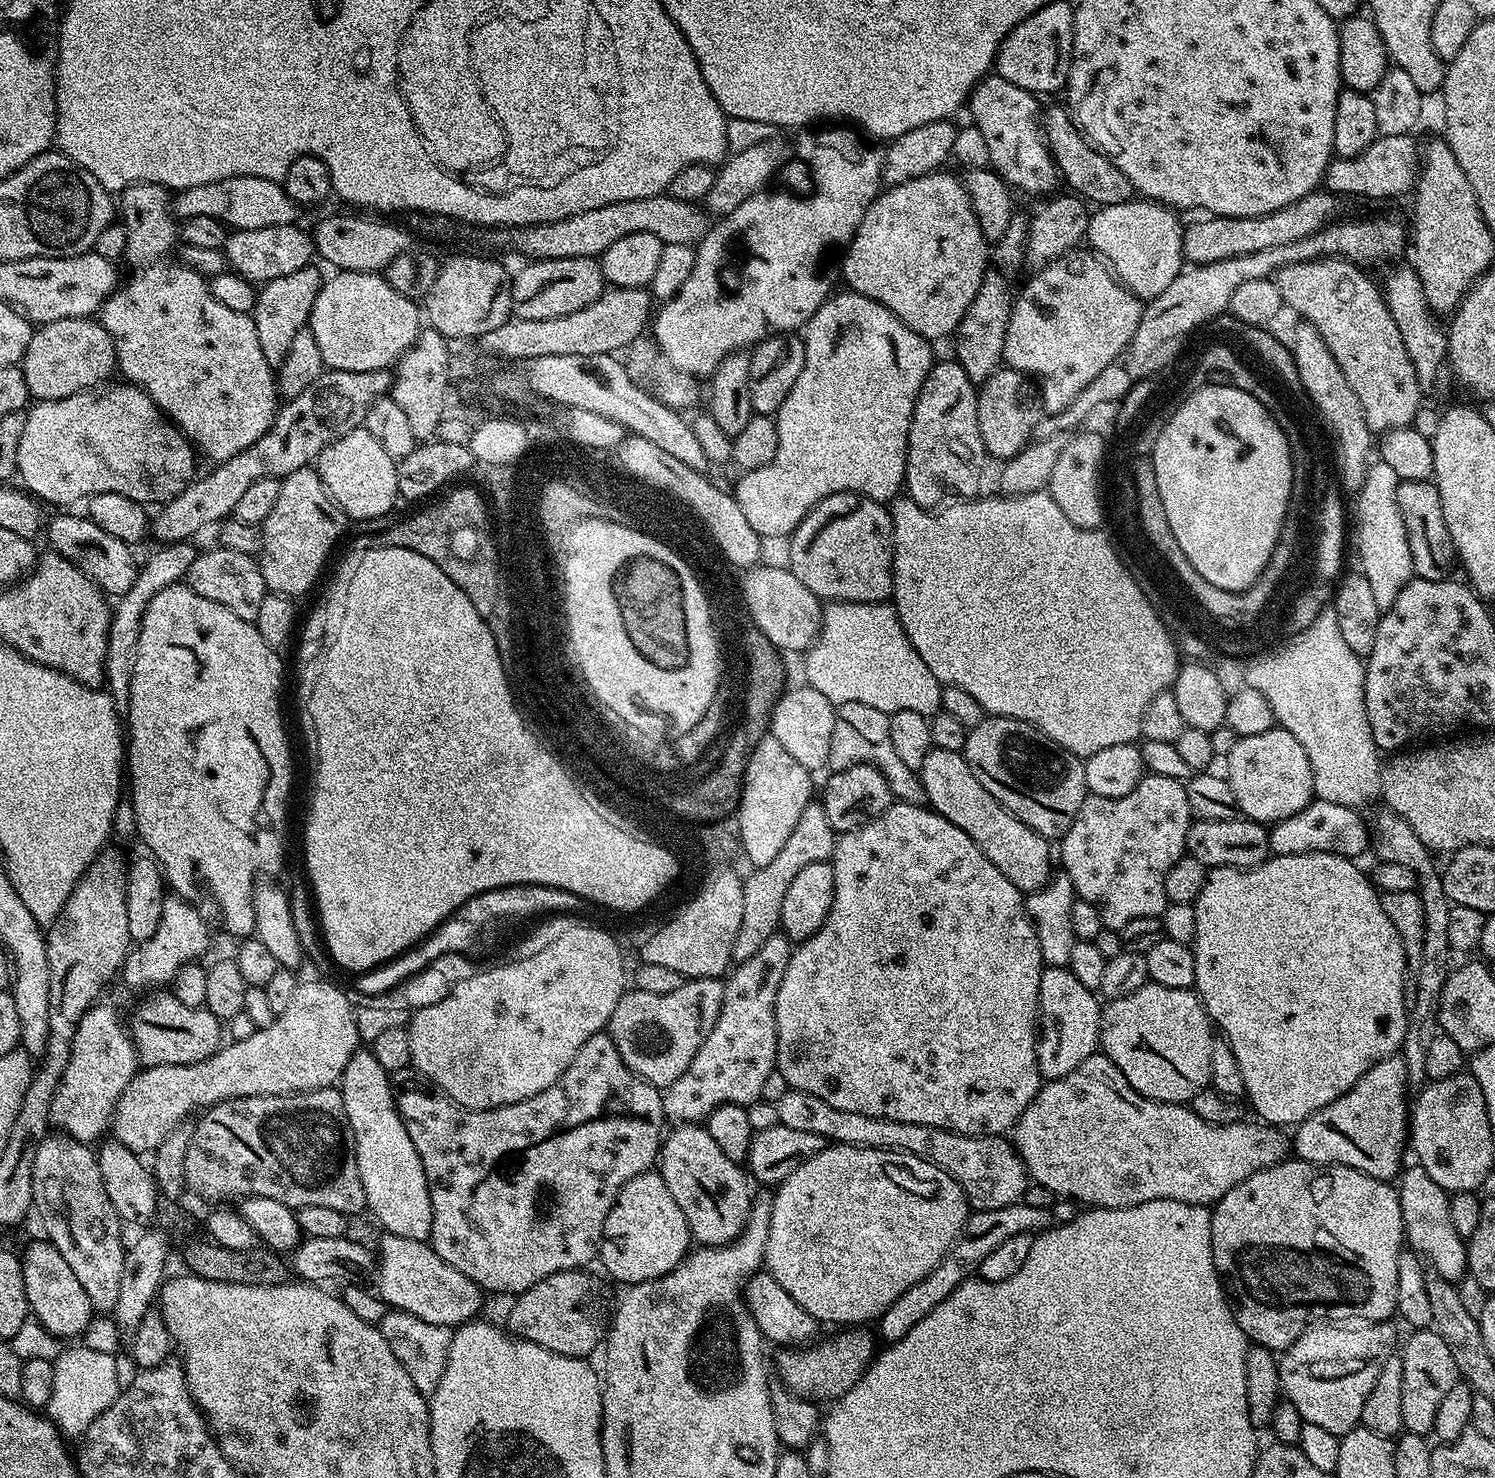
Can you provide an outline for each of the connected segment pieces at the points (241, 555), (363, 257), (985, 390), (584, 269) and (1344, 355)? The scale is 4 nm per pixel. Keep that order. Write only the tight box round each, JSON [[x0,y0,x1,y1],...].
[[186,546,269,621],[314,215,413,272],[978,366,1042,461],[511,257,606,318],[1274,258,1422,434]]

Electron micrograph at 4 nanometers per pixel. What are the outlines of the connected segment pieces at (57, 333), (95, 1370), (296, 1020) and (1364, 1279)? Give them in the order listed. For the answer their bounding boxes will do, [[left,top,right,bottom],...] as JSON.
[[22,318,115,402],[46,1344,122,1437],[110,979,361,1154],[1210,1158,1406,1350]]

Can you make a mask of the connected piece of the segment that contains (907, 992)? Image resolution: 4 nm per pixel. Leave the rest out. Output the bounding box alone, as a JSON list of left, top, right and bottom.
[775,802,1042,1136]

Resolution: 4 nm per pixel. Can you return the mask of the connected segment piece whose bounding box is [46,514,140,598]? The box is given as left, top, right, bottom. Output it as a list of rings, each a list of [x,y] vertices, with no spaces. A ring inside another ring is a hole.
[[[62,514],[54,517],[49,526],[46,526],[46,536],[54,546],[53,551],[57,555],[62,555],[68,560],[76,563],[84,573],[86,573],[99,587],[114,598],[122,597],[137,580],[140,569],[138,560],[136,562],[131,545],[124,540],[113,540],[102,526],[98,526],[87,515]]]

